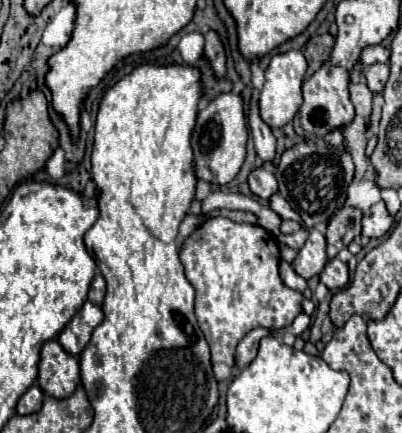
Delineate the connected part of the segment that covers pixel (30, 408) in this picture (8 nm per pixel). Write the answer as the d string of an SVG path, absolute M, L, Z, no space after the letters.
M31 385L19 399L17 403L17 413L19 415L31 415L37 413L43 405L43 391L37 385Z

